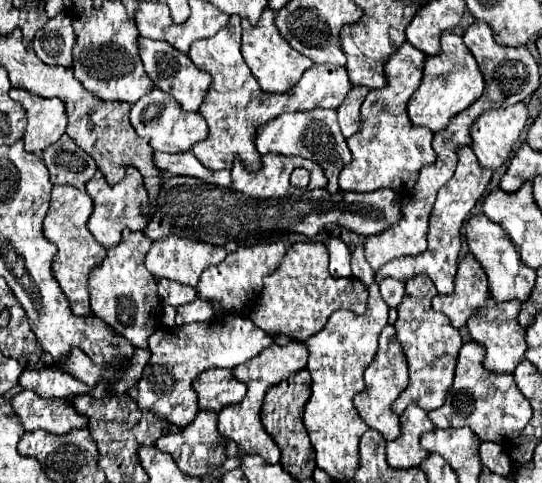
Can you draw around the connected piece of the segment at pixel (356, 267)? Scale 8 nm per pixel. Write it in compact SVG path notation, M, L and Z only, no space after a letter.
M356 249L352 255L352 277L362 281L364 285L370 285L374 281L374 271L364 259L364 249Z

